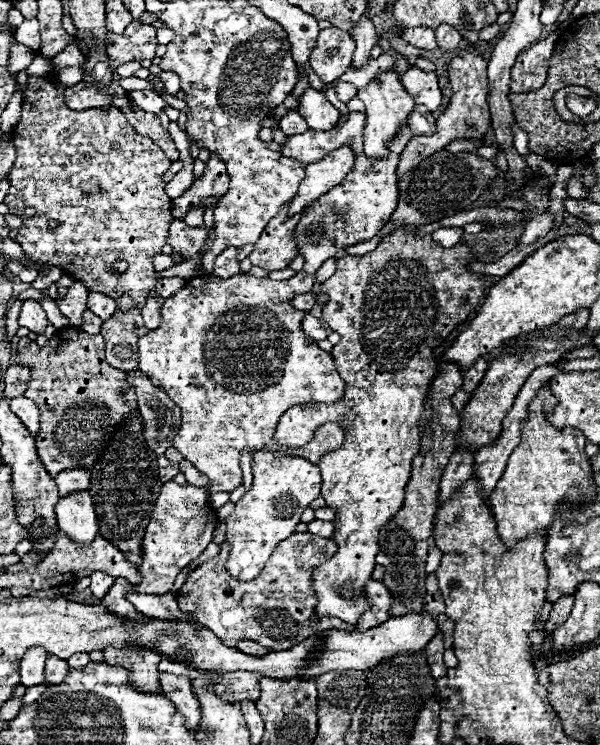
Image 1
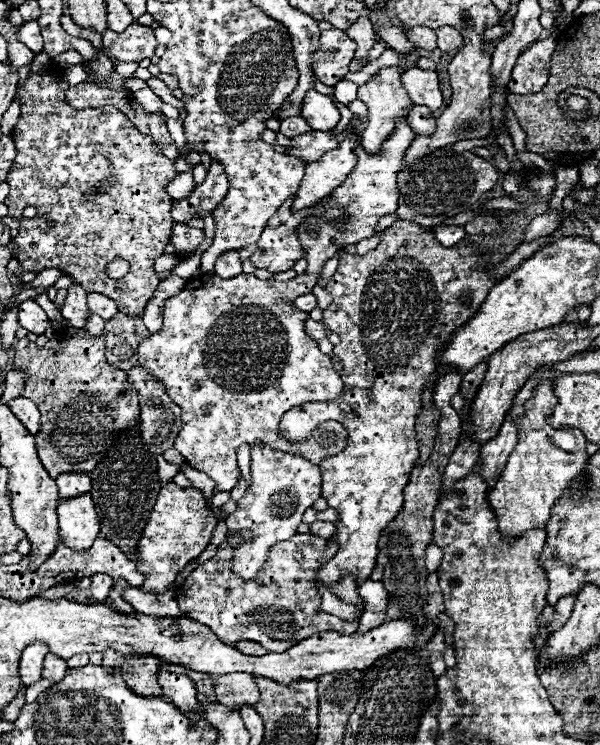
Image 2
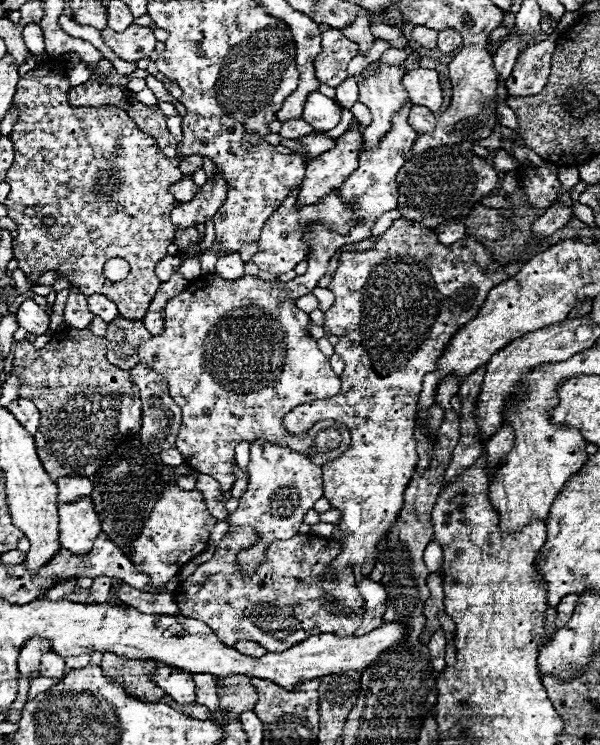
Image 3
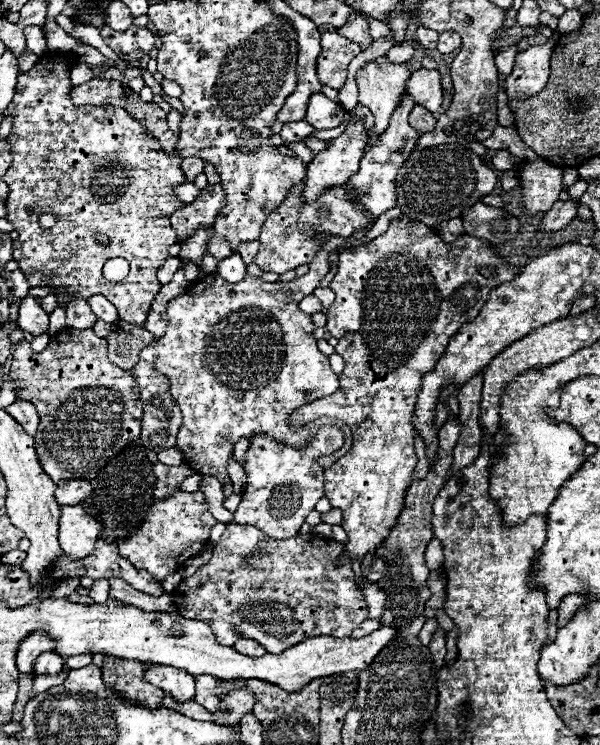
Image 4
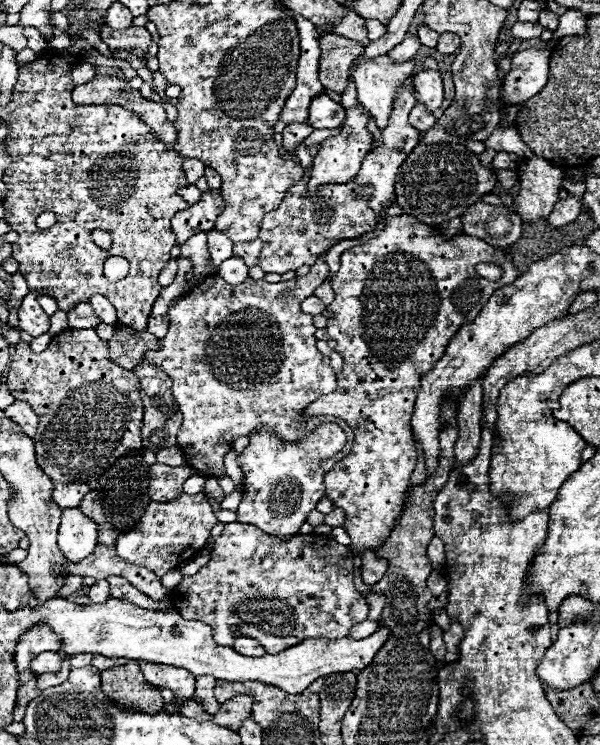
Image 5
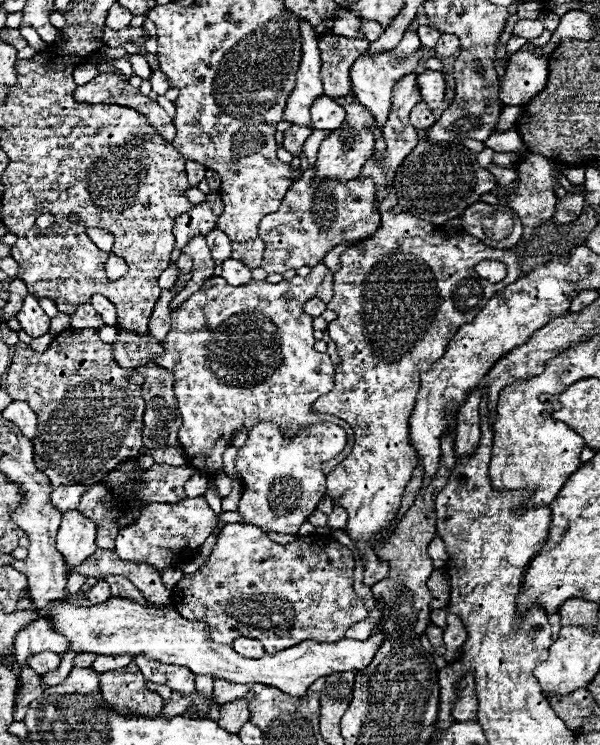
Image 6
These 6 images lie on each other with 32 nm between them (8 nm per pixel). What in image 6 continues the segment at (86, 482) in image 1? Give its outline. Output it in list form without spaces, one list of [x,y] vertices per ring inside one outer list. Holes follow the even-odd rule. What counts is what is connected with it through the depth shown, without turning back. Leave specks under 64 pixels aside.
[[[74,484],[74,486],[60,486],[50,494],[50,500],[54,504],[54,508],[58,512],[68,512],[68,510],[76,510],[78,508],[78,500],[82,496],[82,492],[86,490],[86,486]]]

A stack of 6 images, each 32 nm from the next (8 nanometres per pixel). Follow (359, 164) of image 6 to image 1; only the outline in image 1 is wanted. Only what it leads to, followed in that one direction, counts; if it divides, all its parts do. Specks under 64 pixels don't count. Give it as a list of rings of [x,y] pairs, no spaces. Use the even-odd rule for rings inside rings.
[[[348,144],[340,146],[334,152],[328,152],[320,162],[306,166],[306,176],[300,182],[298,194],[290,202],[288,212],[302,212],[308,204],[316,202],[318,196],[324,196],[334,186],[342,184],[346,174],[354,168],[354,152]]]

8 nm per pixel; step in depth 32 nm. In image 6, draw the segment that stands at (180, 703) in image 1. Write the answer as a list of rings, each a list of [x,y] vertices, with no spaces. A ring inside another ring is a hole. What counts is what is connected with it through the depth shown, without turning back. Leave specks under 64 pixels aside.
[[[142,654],[136,656],[134,662],[150,682],[170,686],[182,694],[190,694],[194,690],[194,674],[188,668],[176,664],[160,664],[158,660],[150,660]]]

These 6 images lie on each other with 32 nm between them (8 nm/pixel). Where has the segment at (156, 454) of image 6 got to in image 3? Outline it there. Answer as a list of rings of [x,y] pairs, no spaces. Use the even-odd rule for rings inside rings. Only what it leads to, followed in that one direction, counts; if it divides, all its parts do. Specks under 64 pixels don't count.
[[[168,448],[166,452],[160,452],[160,458],[168,466],[180,466],[180,464],[184,464],[184,456],[176,448]]]

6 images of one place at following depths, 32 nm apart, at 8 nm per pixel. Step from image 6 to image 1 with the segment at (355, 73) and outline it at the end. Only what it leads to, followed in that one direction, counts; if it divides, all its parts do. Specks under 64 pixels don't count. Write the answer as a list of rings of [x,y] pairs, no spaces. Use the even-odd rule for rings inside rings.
[[[394,68],[380,72],[368,86],[358,90],[358,98],[366,104],[366,128],[364,128],[364,152],[370,158],[382,158],[386,156],[386,144],[394,138],[398,128],[406,124],[408,112],[414,108],[412,96],[402,88],[400,76]]]

